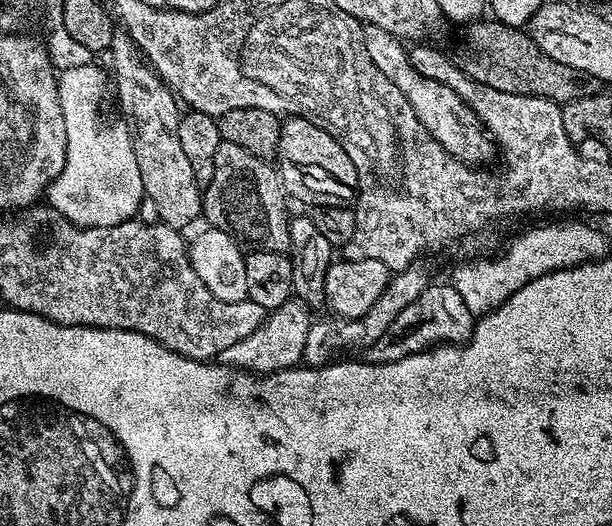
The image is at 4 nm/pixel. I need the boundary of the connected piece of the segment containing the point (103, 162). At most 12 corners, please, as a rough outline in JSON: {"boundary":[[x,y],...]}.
{"boundary":[[104,72],[58,76],[66,162],[47,203],[79,228],[145,203],[127,123],[104,120]]}

